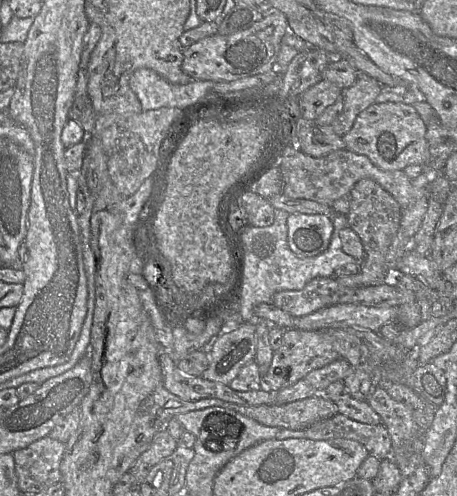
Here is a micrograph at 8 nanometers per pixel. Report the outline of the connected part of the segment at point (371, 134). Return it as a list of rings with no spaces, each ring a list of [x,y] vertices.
[[[401,102],[373,103],[360,112],[351,129],[342,136],[345,149],[367,156],[382,170],[403,170],[408,165],[427,165],[430,161],[426,140],[427,125],[413,105]]]

